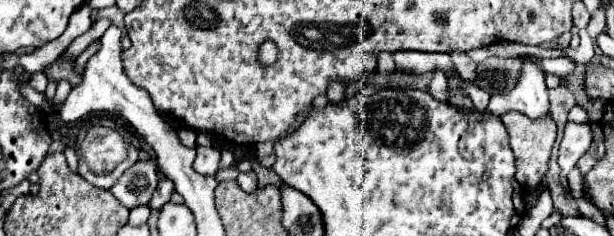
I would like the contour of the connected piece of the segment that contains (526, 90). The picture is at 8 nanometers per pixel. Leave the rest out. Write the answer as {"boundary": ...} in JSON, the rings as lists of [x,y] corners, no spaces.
{"boundary":[[[523,57],[523,67],[519,73],[519,81],[509,95],[493,95],[489,107],[479,111],[473,107],[471,99],[465,95],[451,95],[449,101],[463,115],[471,117],[503,117],[509,111],[519,111],[531,119],[545,117],[549,113],[549,97],[545,87],[545,71],[531,57]]]}

